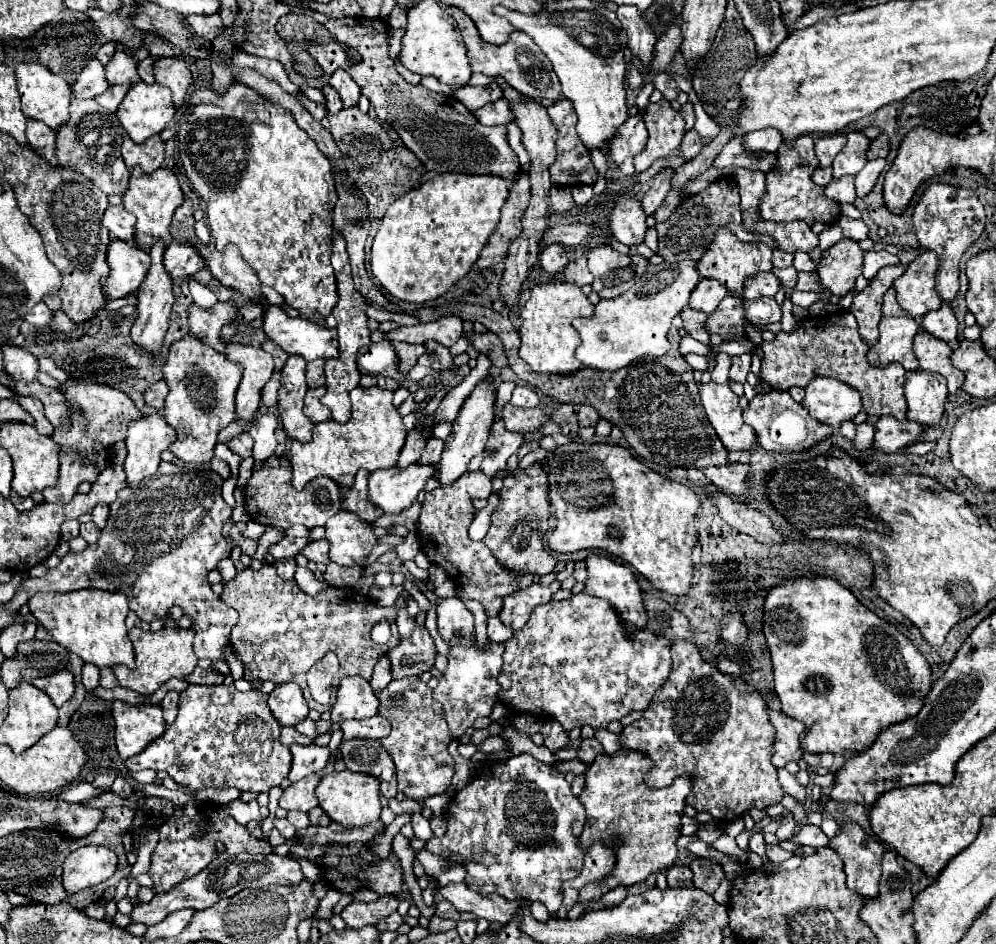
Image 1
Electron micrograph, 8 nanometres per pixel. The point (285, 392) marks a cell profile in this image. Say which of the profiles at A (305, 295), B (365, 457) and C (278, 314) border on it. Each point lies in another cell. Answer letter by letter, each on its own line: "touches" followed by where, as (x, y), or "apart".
A: apart
B: touches (303, 441)
C: touches (299, 356)

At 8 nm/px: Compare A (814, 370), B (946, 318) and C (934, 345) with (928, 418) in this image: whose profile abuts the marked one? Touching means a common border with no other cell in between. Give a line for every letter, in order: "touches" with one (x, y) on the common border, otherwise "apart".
A: touches (904, 394)
B: apart
C: touches (940, 375)

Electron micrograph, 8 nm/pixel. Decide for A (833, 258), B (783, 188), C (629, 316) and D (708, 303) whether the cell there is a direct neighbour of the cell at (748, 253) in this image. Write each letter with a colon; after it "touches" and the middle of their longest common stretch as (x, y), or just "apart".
A: apart
B: apart
C: touches (697, 269)
D: touches (718, 281)

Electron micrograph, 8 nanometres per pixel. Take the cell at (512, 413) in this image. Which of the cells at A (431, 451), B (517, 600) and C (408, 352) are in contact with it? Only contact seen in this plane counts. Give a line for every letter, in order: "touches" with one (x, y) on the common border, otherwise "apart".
A: apart
B: apart
C: apart

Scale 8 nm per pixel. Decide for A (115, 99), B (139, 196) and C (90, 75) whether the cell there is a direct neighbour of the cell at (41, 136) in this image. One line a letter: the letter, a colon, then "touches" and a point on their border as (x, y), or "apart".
A: apart
B: apart
C: apart

